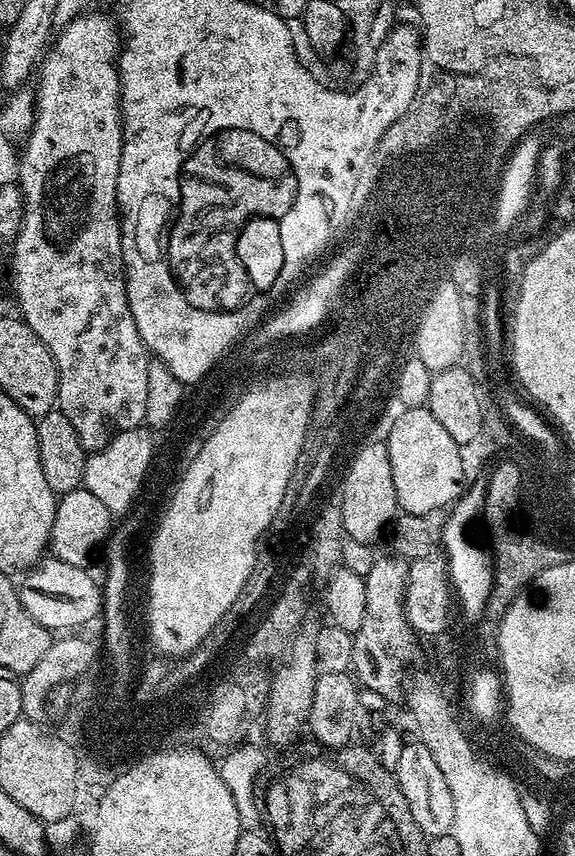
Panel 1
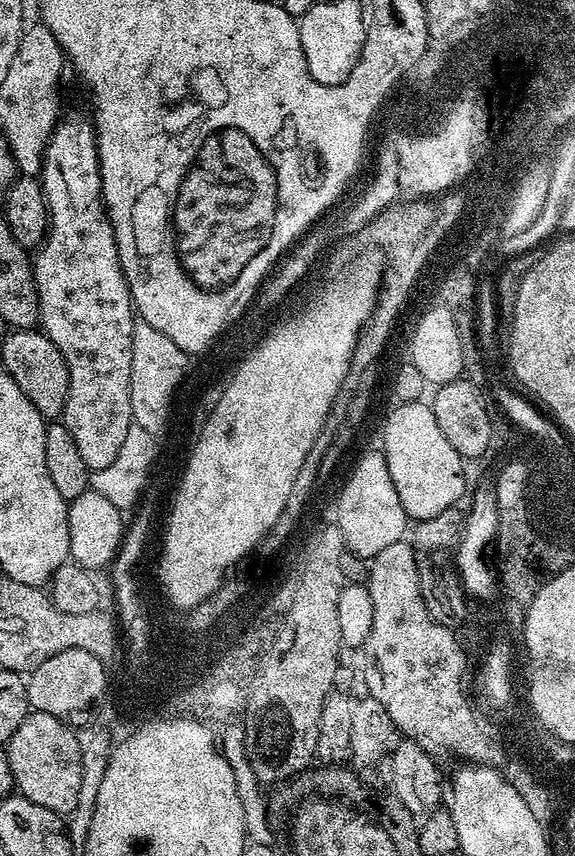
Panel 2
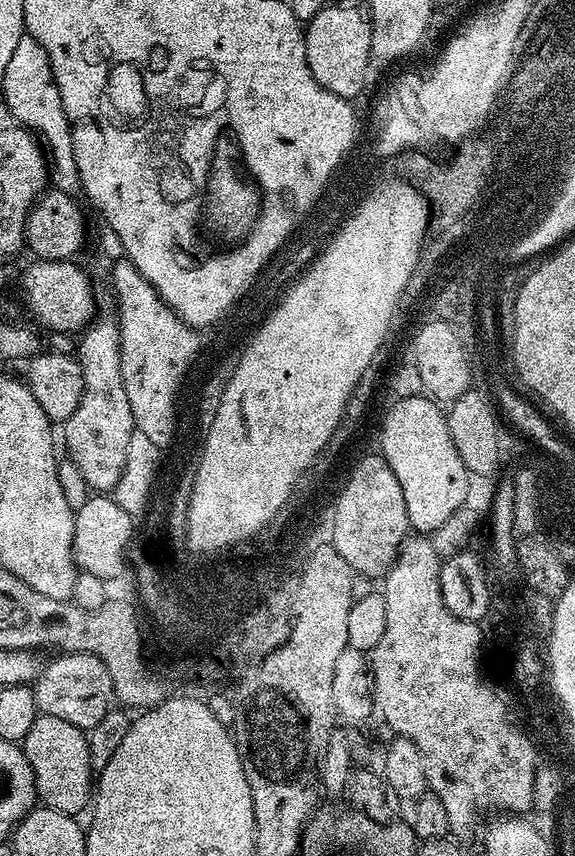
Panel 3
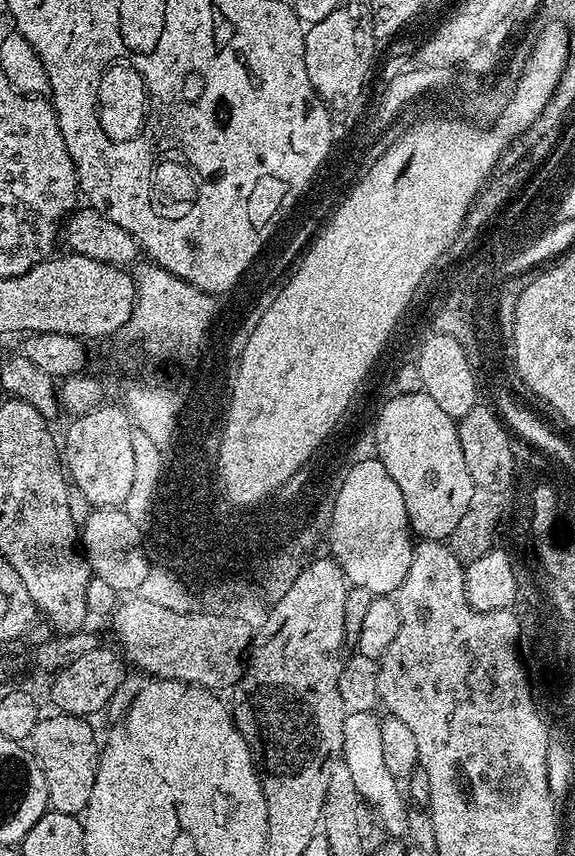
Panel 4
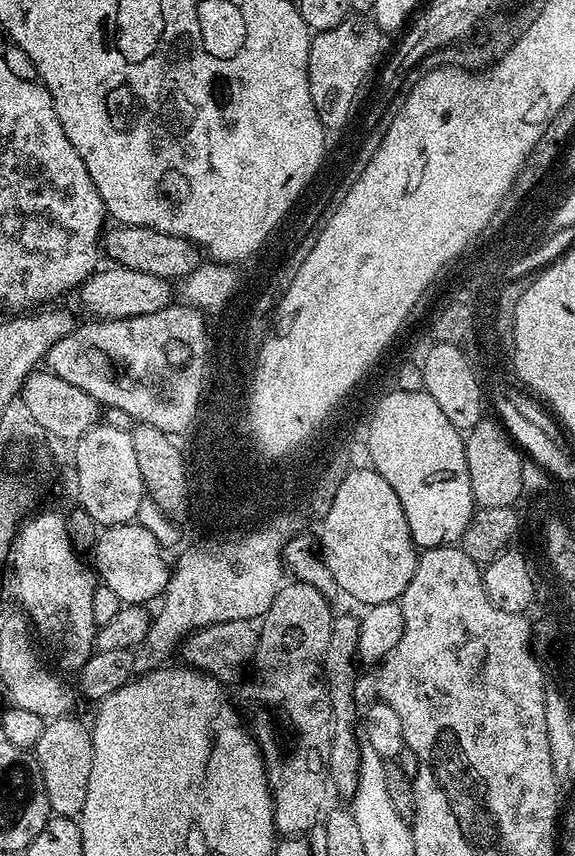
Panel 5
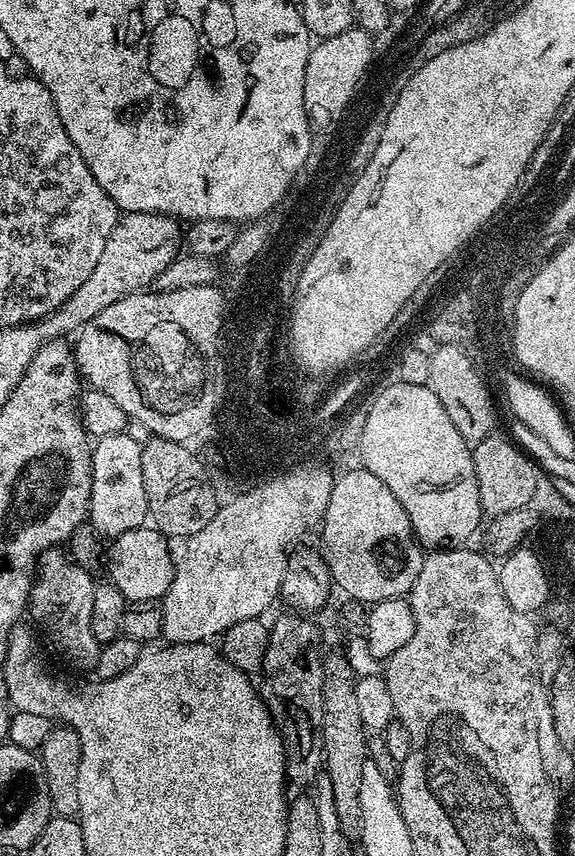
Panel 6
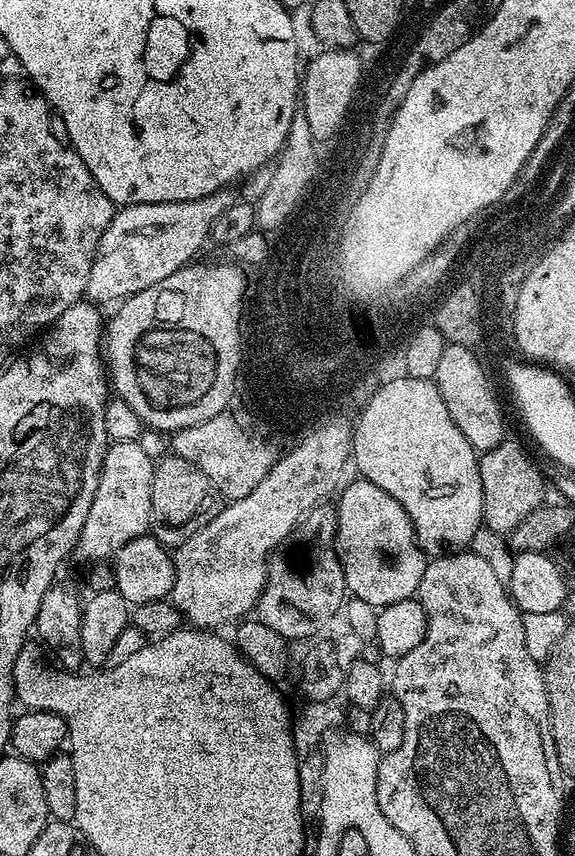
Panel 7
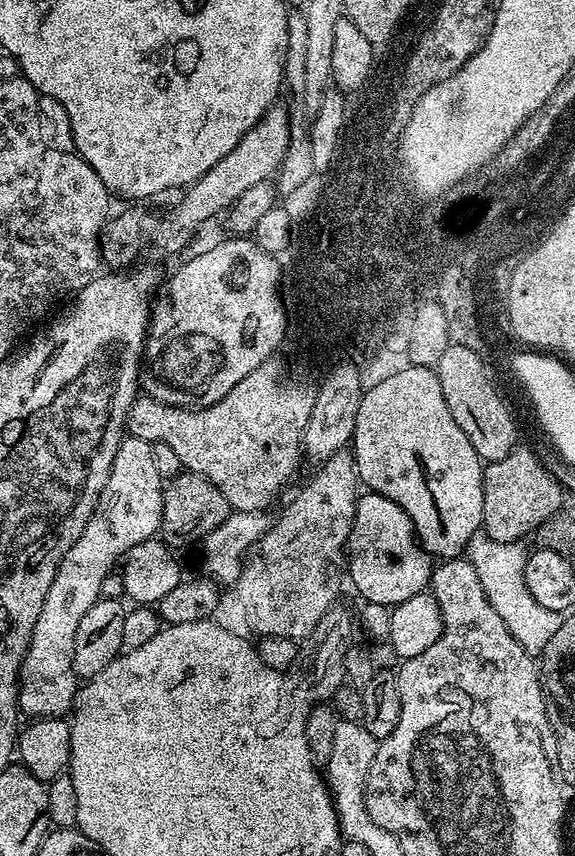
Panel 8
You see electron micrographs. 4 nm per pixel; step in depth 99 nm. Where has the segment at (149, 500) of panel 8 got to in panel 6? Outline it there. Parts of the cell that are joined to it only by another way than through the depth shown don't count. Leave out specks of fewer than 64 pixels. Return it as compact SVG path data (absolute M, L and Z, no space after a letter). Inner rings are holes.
M125 431L113 436L101 436L91 445L92 481L86 520L97 537L121 536L126 534L126 530L141 527L149 519L142 480L141 447L138 442L128 438Z

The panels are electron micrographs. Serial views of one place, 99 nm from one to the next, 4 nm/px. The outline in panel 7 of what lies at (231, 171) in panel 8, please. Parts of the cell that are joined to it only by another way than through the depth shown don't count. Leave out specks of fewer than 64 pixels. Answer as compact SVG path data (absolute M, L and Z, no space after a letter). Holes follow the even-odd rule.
M221 190L214 196L182 202L125 204L113 211L112 221L98 242L94 262L90 266L90 278L86 282L87 299L97 306L115 305L193 263L199 257L196 255L204 240L206 244L209 239L214 218L234 203L234 196L230 193Z

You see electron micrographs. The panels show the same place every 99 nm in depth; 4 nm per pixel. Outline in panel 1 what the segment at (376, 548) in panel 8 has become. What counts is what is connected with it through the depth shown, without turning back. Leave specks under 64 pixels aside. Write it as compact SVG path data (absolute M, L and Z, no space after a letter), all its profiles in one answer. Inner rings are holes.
M387 443L383 448L364 448L360 452L360 461L353 464L353 473L346 481L346 499L344 502L345 537L358 542L372 544L398 515L394 474L390 466L390 454Z

